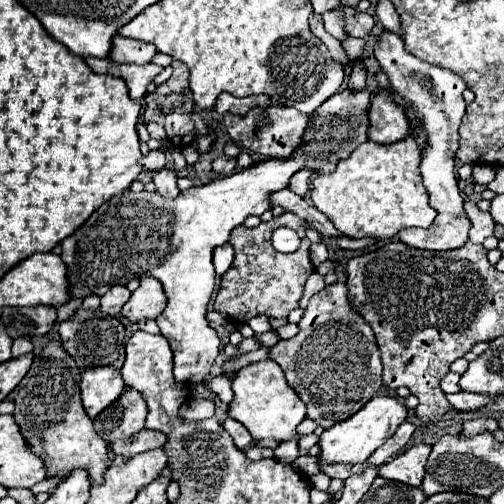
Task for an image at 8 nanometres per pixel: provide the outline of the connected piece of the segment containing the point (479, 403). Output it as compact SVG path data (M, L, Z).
M460 391L455 394L447 394L446 398L450 401L450 405L458 411L470 411L470 409L480 409L486 407L490 403L494 403L498 399L498 395L482 395L482 393L466 393Z

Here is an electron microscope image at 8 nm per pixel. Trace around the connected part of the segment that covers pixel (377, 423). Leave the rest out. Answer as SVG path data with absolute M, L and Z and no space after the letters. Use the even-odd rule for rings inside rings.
M378 393L372 401L368 401L358 413L354 413L352 417L348 417L346 421L336 423L334 427L326 429L320 435L318 447L320 447L320 455L318 455L318 465L354 465L354 463L364 463L368 461L368 457L388 439L392 437L392 433L398 429L400 423L404 423L408 415L408 409L404 407L404 403L400 403L398 399L390 399L384 393Z

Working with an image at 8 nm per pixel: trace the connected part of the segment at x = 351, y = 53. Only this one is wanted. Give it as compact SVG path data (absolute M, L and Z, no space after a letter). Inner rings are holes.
M346 39L342 45L344 45L344 51L346 51L348 59L350 59L350 61L354 61L356 57L362 57L366 41L364 41L364 39Z

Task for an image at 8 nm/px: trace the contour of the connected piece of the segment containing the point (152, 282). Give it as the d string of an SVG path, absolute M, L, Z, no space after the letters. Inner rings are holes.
M142 277L140 287L132 293L128 303L122 307L122 315L130 321L154 319L166 307L166 295L162 283L154 277Z

